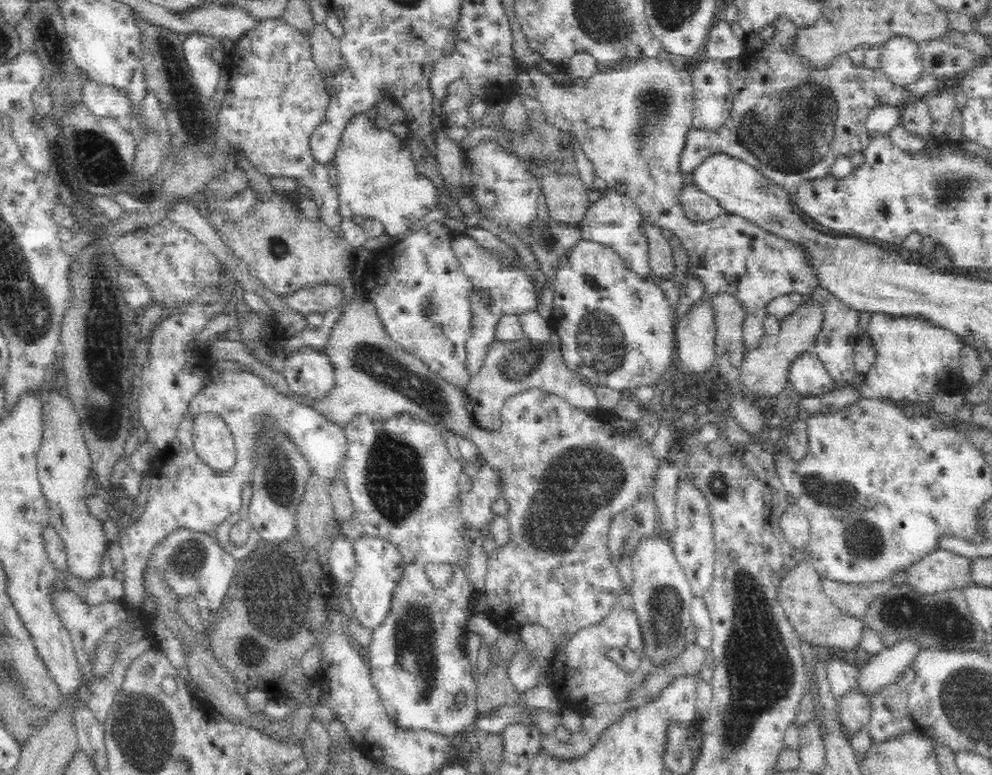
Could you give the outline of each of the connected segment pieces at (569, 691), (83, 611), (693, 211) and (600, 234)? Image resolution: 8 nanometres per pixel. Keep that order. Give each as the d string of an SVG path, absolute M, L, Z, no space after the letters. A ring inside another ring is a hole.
M624 590L618 594L610 612L596 624L590 624L589 626L582 626L582 628L576 628L574 632L566 632L562 636L558 636L553 642L553 648L550 650L550 654L542 655L533 652L529 645L525 643L523 639L517 642L517 648L512 656L511 660L508 660L506 668L507 678L510 679L510 683L519 692L526 692L530 688L538 688L538 686L546 686L550 688L550 692L554 694L556 700L560 702L562 708L558 711L560 716L564 716L565 712L573 712L577 714L579 719L584 724L588 722L588 718L596 718L596 712L602 708L602 705L618 705L619 718L617 722L620 723L625 715L629 712L640 710L640 708L648 708L648 705L653 705L662 695L661 691L647 692L645 690L645 682L649 677L650 663L646 659L646 655L642 653L642 645L640 645L640 631L638 631L638 623L636 623L636 615L632 610L633 600L631 594ZM624 648L628 648L630 652L634 652L638 656L638 666L628 672L624 670L612 656L614 652L622 652Z
M60 593L55 602L69 630L79 664L88 664L98 636L124 616L124 603L86 605L80 603L72 593Z
M693 186L682 191L681 199L685 213L692 220L702 222L730 215L725 208L719 205L718 200L696 190Z
M606 188L602 198L592 202L584 218L577 223L581 239L587 239L614 248L622 259L630 262L632 270L640 275L650 276L646 238L641 234L638 224L642 216L630 197L619 194L616 190Z

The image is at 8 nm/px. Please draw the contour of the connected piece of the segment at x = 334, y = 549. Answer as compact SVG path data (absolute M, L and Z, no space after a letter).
M346 536L338 539L329 550L331 575L342 586L348 588L355 573L354 553Z

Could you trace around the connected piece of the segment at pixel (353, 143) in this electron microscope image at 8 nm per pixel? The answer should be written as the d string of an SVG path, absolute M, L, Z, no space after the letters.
M356 110L350 116L338 138L334 155L337 159L338 212L342 217L364 216L366 219L377 220L384 225L386 234L396 238L398 234L404 234L418 218L439 207L434 183L414 167L406 137L378 126L376 120L368 116L368 110Z

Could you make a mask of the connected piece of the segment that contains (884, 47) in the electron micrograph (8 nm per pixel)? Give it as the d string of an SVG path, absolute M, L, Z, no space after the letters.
M906 35L888 38L880 45L881 68L897 86L916 81L924 71L917 41Z

